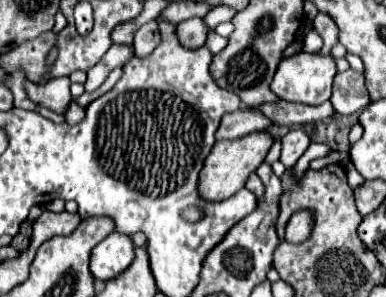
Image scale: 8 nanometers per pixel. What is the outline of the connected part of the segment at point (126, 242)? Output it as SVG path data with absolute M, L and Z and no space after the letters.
M112 232L104 238L94 250L90 258L90 270L98 280L110 280L124 272L134 260L134 242L130 236Z

